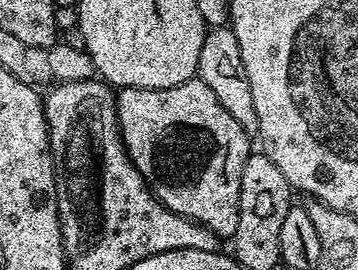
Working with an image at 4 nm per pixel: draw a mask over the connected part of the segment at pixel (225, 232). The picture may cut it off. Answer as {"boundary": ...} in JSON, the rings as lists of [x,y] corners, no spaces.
{"boundary":[[[195,79],[163,89],[118,89],[116,108],[124,147],[156,200],[168,211],[212,230],[220,239],[233,239],[236,223],[240,223],[240,175],[244,175],[244,163],[252,152],[252,137],[228,115],[212,87]]]}

